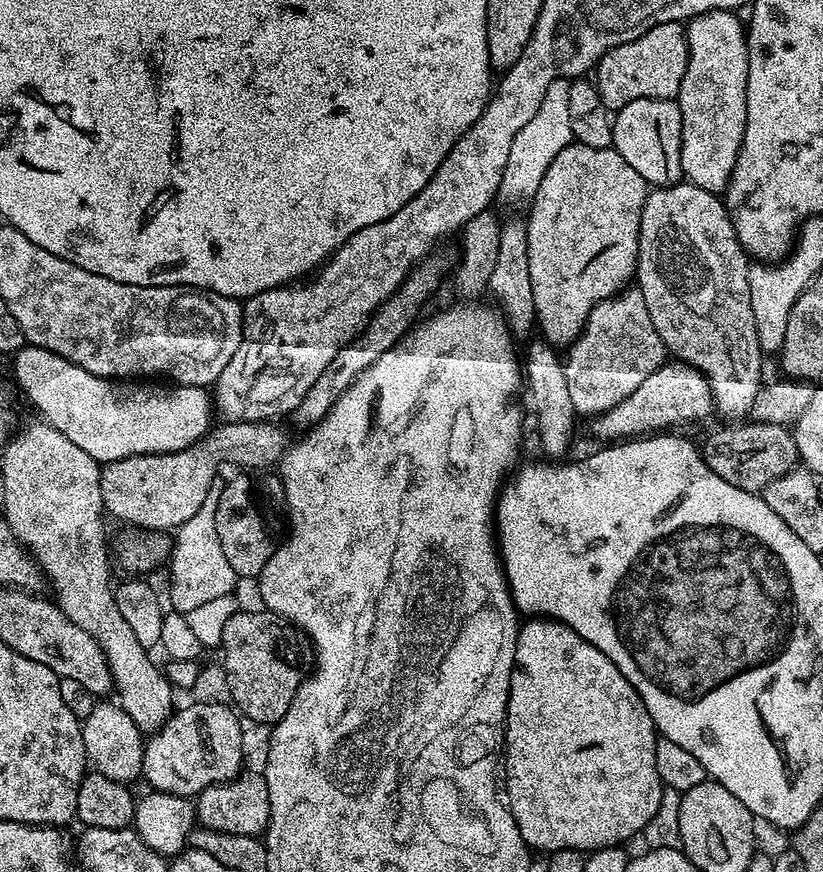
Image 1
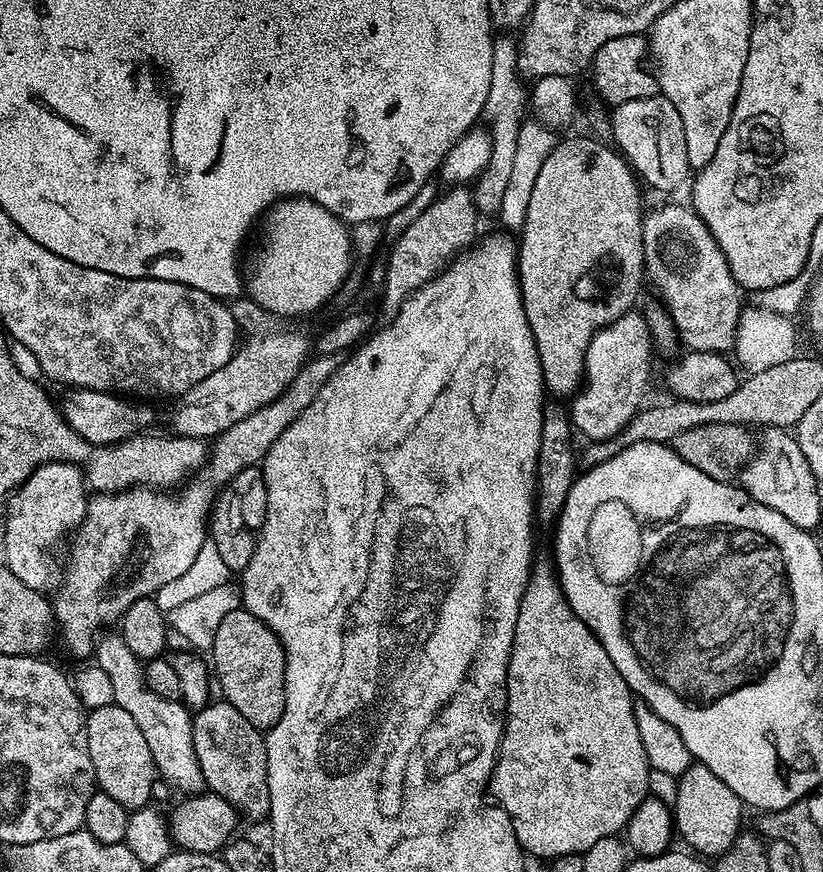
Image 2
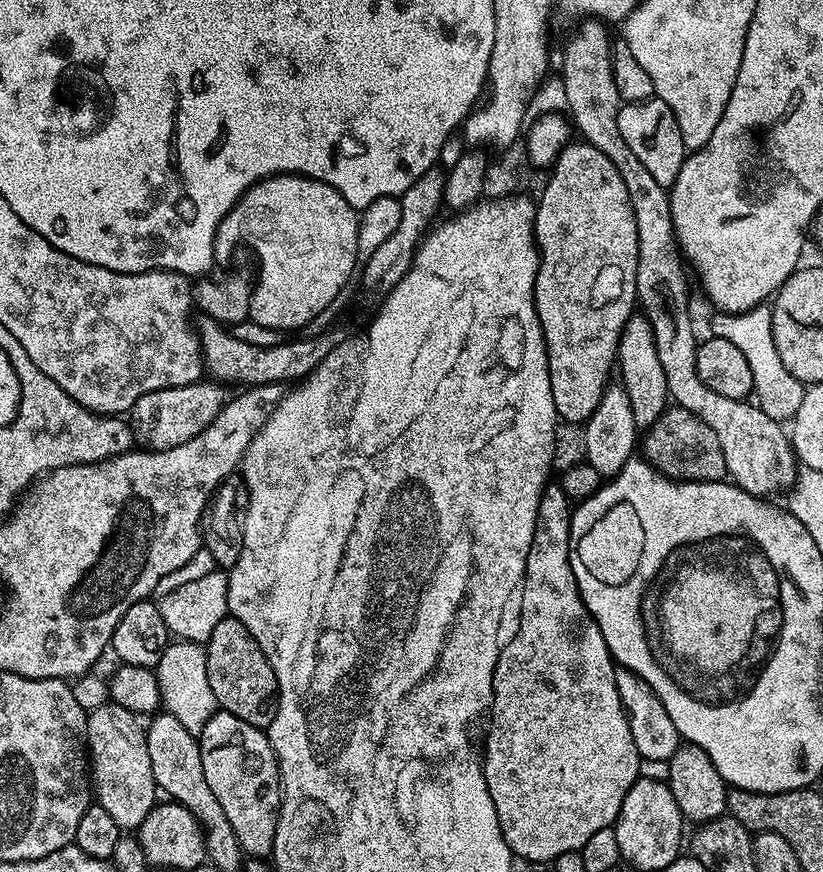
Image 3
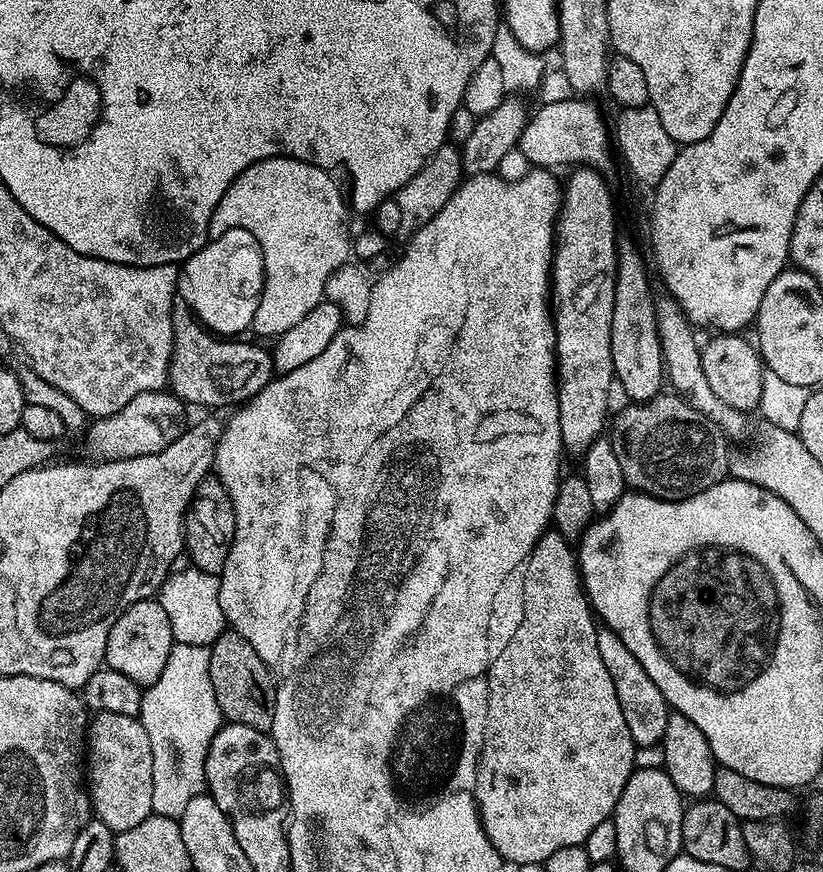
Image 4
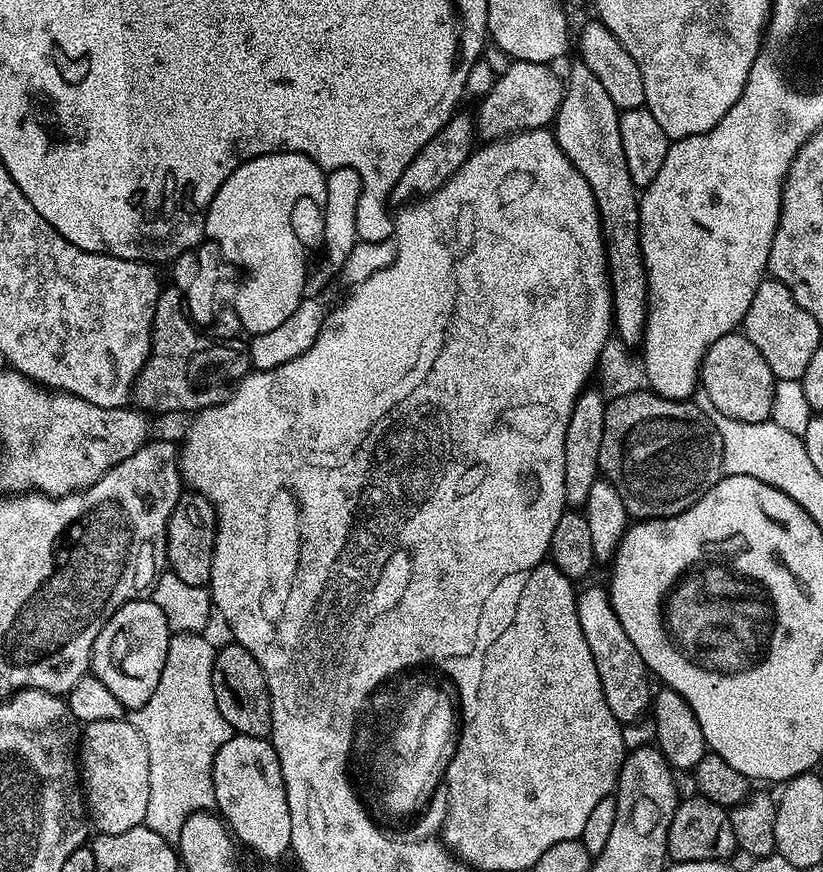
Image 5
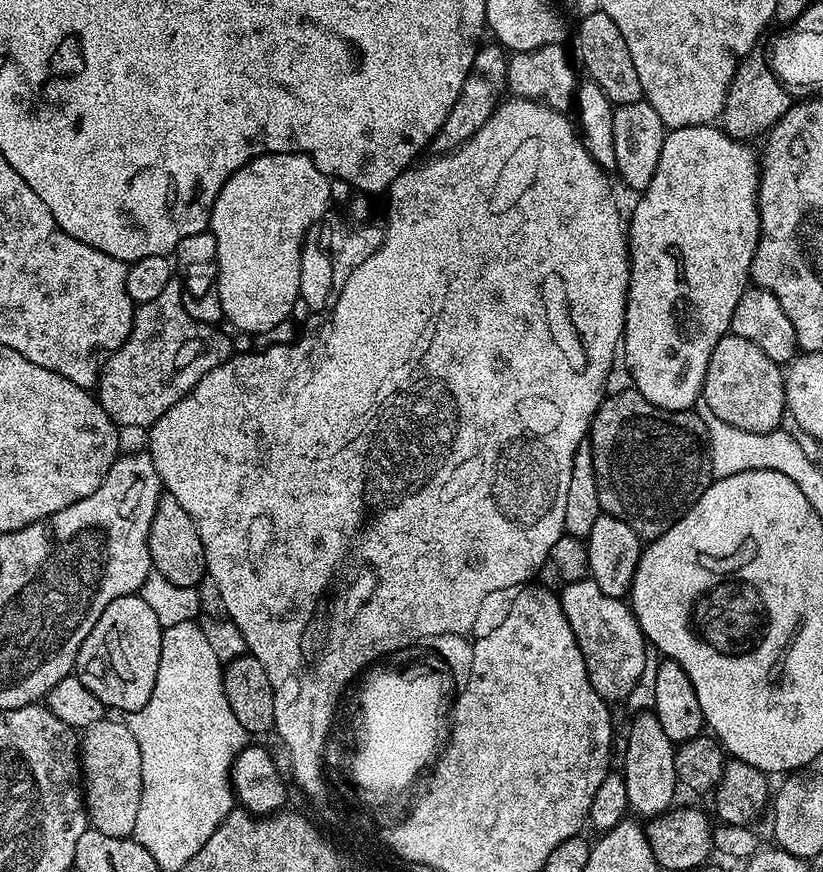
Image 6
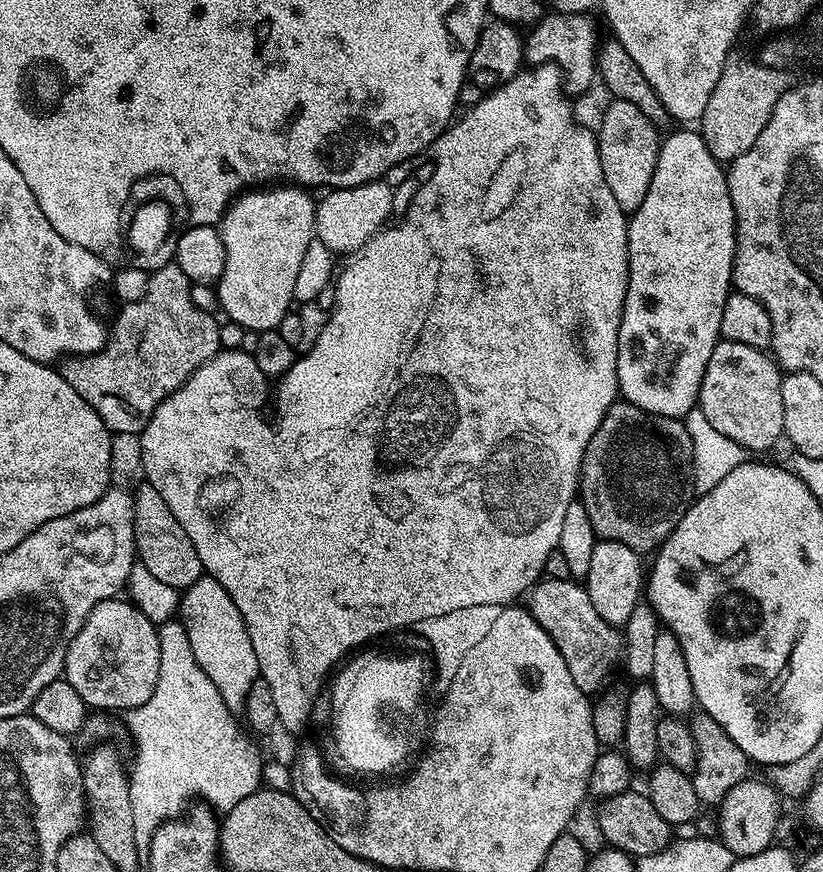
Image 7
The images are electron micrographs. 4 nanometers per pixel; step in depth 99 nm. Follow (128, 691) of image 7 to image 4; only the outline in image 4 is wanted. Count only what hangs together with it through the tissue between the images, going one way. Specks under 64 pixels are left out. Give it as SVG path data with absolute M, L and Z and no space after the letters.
M159 599L139 600L121 614L118 622L114 622L106 642L104 664L118 670L118 674L126 674L126 678L136 684L147 686L158 682L158 674L162 674L166 667L173 643L170 618L166 618L166 610L162 610Z

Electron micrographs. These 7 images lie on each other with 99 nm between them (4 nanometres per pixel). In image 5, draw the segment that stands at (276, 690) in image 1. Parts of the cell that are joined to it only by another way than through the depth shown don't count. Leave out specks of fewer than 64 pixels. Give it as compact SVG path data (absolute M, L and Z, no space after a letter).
M229 642L217 651L212 671L214 686L214 702L218 702L218 710L222 718L231 726L233 733L241 736L271 737L272 734L272 699L266 682L266 674L262 666L246 650L242 644Z

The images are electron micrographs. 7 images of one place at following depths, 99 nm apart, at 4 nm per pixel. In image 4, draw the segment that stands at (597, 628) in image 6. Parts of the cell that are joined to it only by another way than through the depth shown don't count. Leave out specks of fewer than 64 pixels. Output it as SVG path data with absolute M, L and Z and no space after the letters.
M607 630L598 631L598 650L602 654L602 662L606 662L606 670L610 670L610 678L614 678L618 706L622 706L622 718L626 718L626 730L630 730L630 738L637 748L659 745L666 734L670 711L662 690L658 690L650 674L642 670L642 662L638 662L638 658L634 658L634 654L626 650L626 642L622 642L618 634Z

